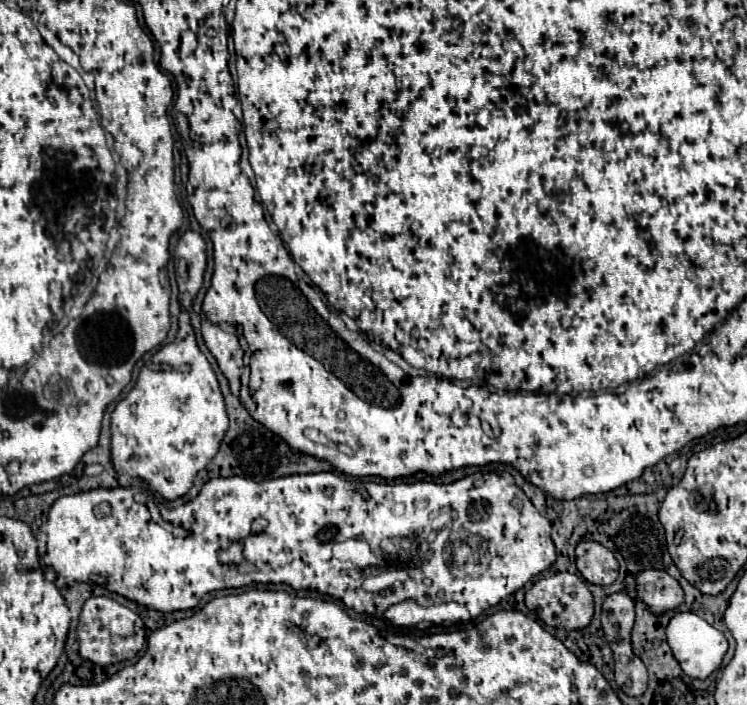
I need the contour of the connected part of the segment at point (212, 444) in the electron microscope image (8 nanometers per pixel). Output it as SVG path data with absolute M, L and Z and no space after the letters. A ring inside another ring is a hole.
M193 230L183 232L175 246L175 270L181 304L179 332L171 344L161 346L153 354L153 368L147 364L141 368L137 384L111 414L113 468L147 482L165 500L177 500L191 490L195 476L217 454L229 428L217 376L207 356L197 346L187 310L203 284L205 264L205 240L201 234Z

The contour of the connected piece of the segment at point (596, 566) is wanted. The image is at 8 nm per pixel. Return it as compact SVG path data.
M579 542L575 548L577 570L589 584L607 586L619 576L617 558L599 542Z

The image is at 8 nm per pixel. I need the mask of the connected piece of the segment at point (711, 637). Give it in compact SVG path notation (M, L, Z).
M679 612L671 618L667 626L667 642L675 658L679 660L683 672L699 680L705 680L709 674L713 674L721 666L721 660L727 652L727 638L717 628L713 628L707 620L703 620L693 612Z

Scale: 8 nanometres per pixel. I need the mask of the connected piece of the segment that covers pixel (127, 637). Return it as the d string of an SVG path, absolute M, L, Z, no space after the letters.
M93 596L85 602L79 614L77 638L79 638L79 656L83 660L107 666L137 656L137 652L145 644L145 626L135 612L111 600L109 596Z

